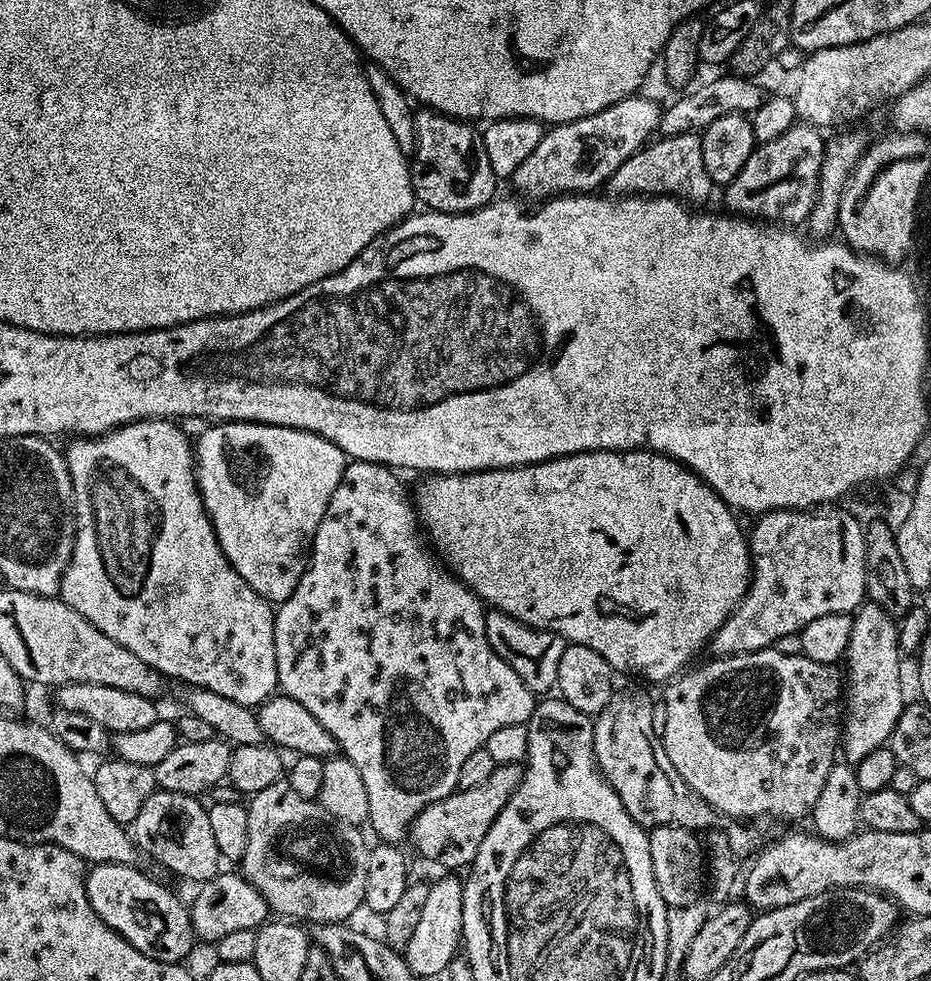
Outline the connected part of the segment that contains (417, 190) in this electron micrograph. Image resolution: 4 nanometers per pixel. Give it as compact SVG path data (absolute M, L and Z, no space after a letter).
M450 122L448 126L436 124L433 128L423 129L419 137L415 159L420 159L420 172L412 172L412 190L417 201L436 212L445 212L448 218L477 212L493 203L497 195L492 172L483 163L472 161L474 136L467 132L461 123Z

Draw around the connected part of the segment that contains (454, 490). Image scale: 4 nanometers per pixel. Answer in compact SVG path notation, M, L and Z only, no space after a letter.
M589 452L581 455L556 480L553 488L536 488L535 471L532 470L485 470L471 474L436 474L425 484L416 488L414 511L419 523L428 531L427 539L432 539L431 547L438 553L439 559L449 564L470 587L476 591L475 599L485 600L492 608L505 612L509 621L533 630L547 630L551 635L569 645L581 644L592 652L608 659L608 664L616 670L624 662L659 658L662 650L670 650L672 644L681 643L682 638L695 637L697 631L716 625L719 616L724 616L726 605L737 604L746 588L740 585L740 576L747 575L747 565L740 564L736 552L732 549L732 540L720 529L714 513L704 501L705 489L701 481L683 463L659 454L648 454L645 460L635 460L620 452Z

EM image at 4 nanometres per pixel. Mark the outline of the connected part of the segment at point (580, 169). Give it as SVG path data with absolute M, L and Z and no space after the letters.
M630 95L596 116L549 127L534 148L534 154L530 154L510 178L513 190L521 196L519 199L547 202L576 194L572 192L592 192L599 184L607 185L617 165L641 151L646 144L644 139L659 129L661 106L655 104L655 99L647 100L640 95Z

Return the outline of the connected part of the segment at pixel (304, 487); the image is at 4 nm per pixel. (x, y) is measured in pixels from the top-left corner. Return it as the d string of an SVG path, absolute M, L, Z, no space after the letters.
M275 426L245 428L248 428L245 432L210 441L201 450L199 447L198 452L201 457L208 455L212 460L217 458L219 452L224 464L224 496L232 500L232 528L240 532L240 559L235 559L230 548L225 549L225 558L231 561L234 571L246 574L247 587L254 590L259 599L279 606L290 598L290 594L294 594L298 582L303 578L312 537L329 513L328 503L336 493L338 483L337 453L320 452L322 441L312 432Z

